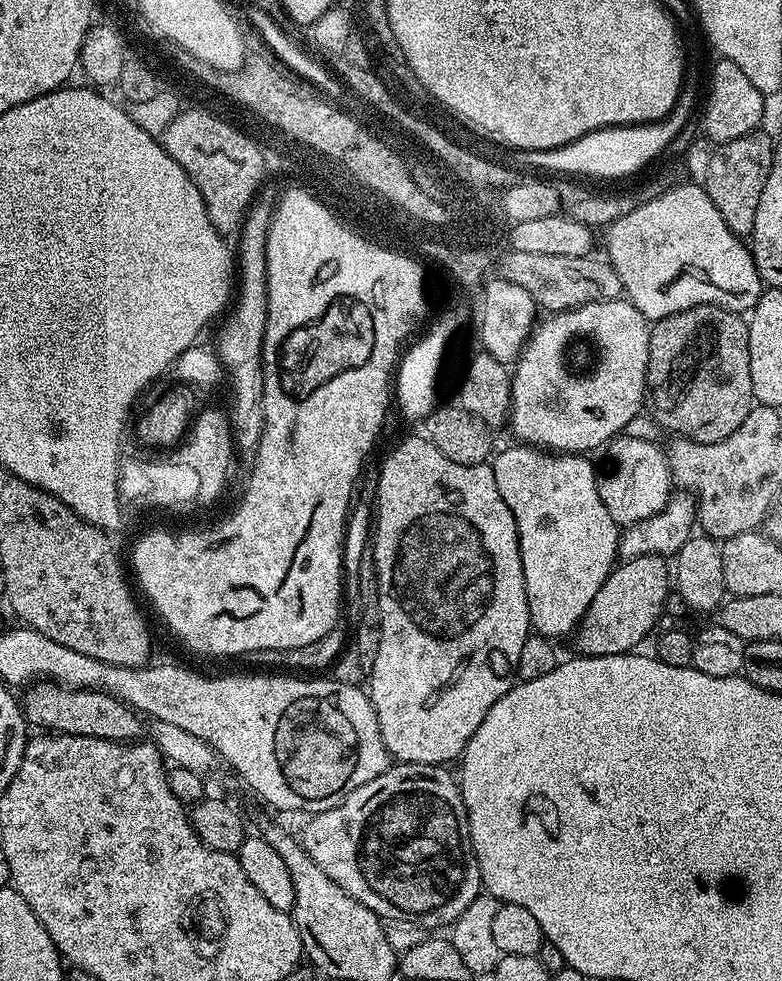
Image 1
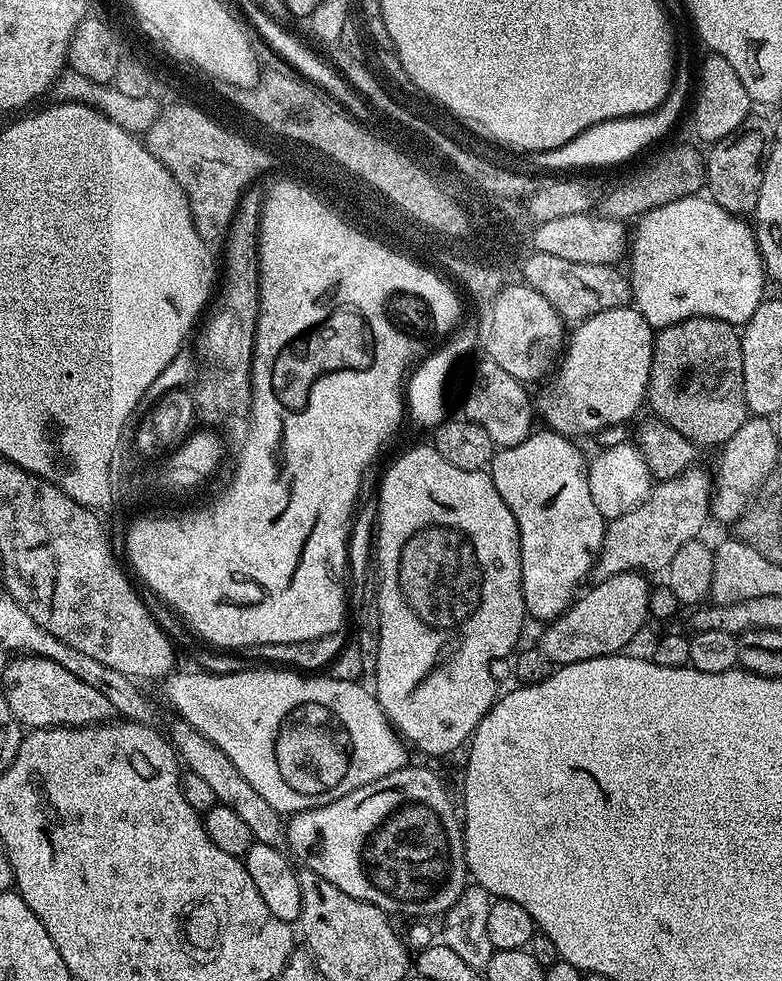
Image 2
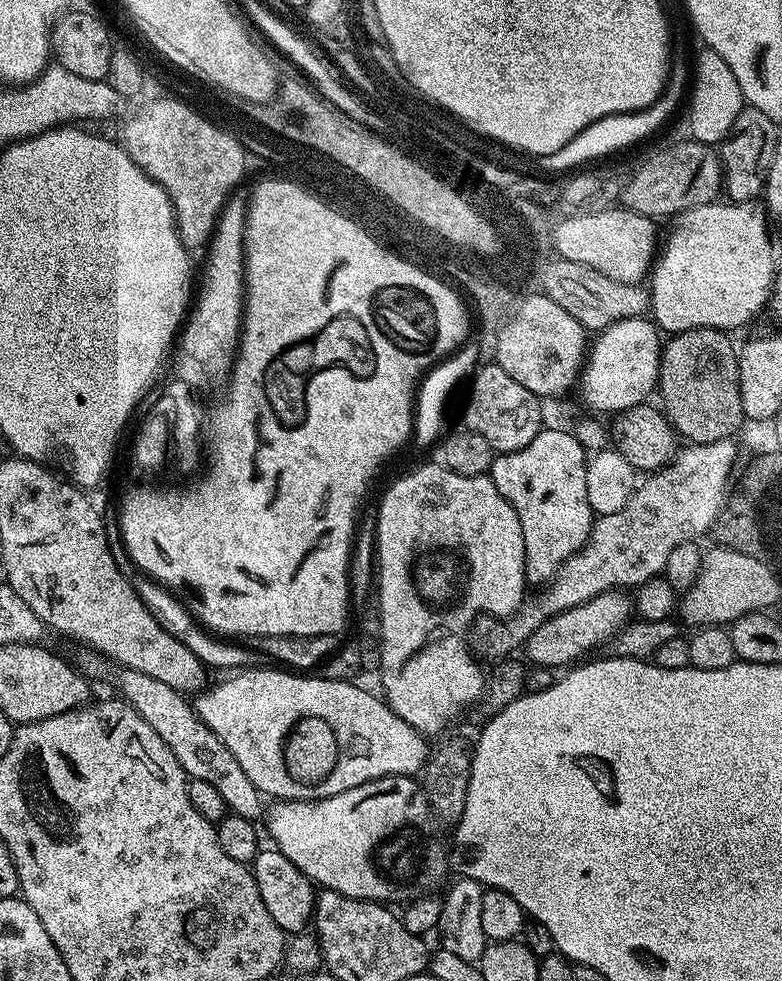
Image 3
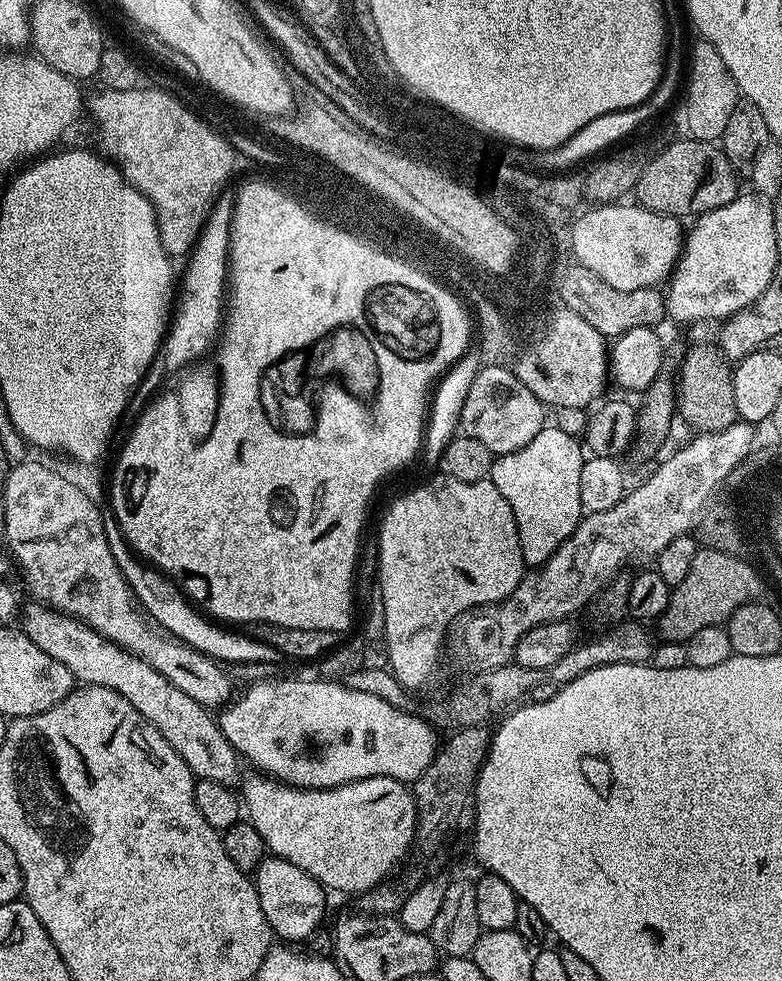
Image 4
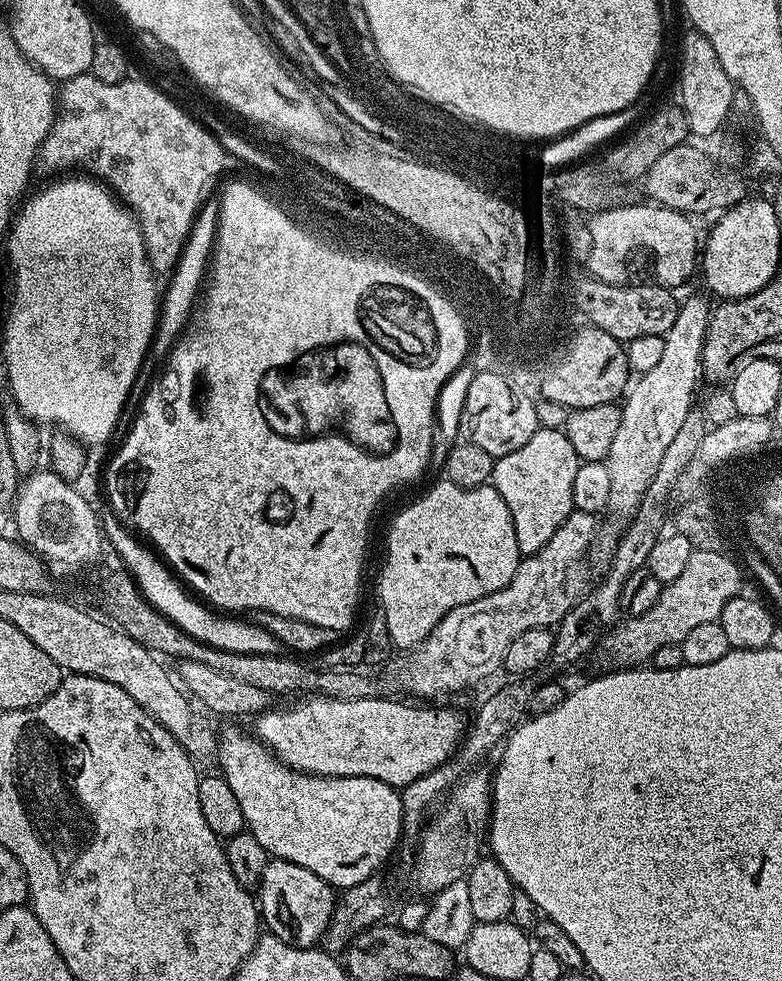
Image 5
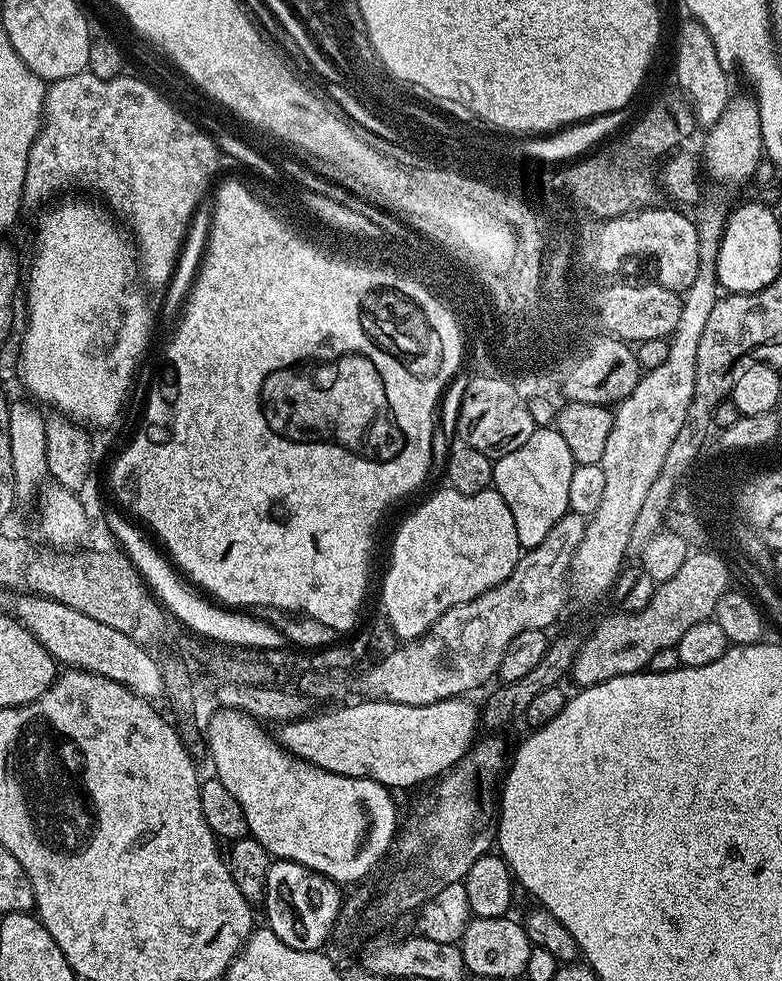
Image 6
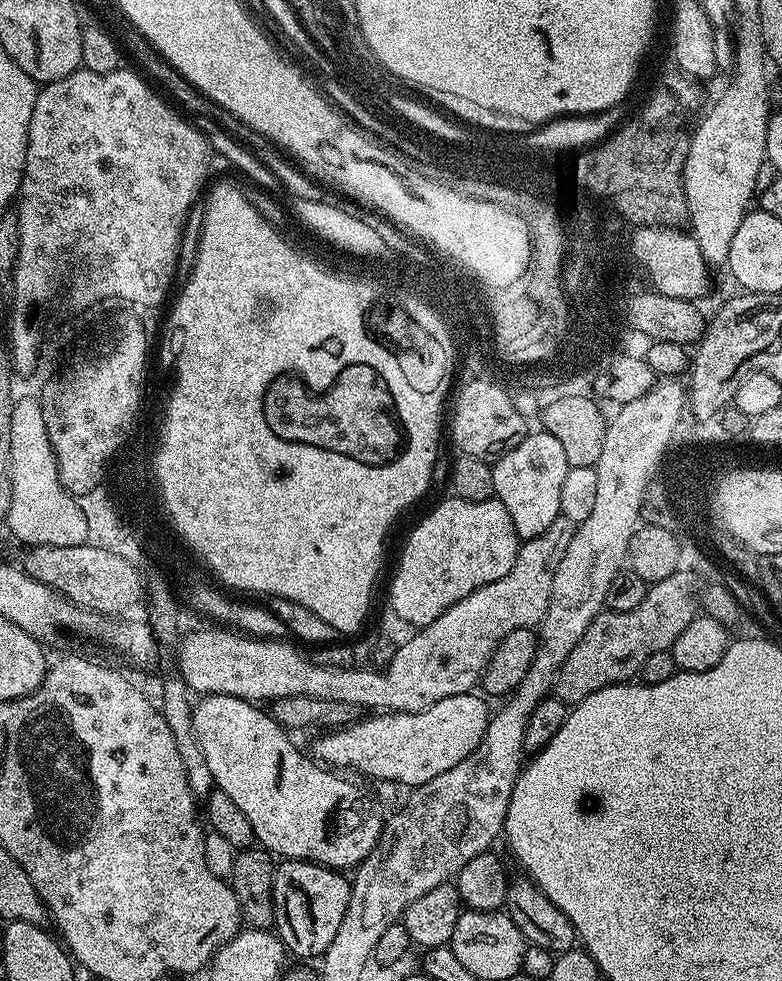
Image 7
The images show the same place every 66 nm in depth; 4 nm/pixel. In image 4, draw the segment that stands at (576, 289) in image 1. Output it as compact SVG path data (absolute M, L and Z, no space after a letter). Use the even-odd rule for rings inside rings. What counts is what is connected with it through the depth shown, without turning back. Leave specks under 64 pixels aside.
M573 263L572 268L568 268L556 276L554 282L558 288L559 301L569 312L578 314L578 318L586 318L586 322L590 322L590 326L594 326L594 330L598 330L605 338L615 338L620 336L626 330L634 330L635 328L650 328L659 325L659 320L662 321L666 316L666 296L659 287L644 288L642 290L614 290L614 286L606 286L606 282L602 282L602 278L598 278L598 274L594 274L590 270L586 270L582 265ZM570 286L584 286L588 292L594 294L577 294Z

